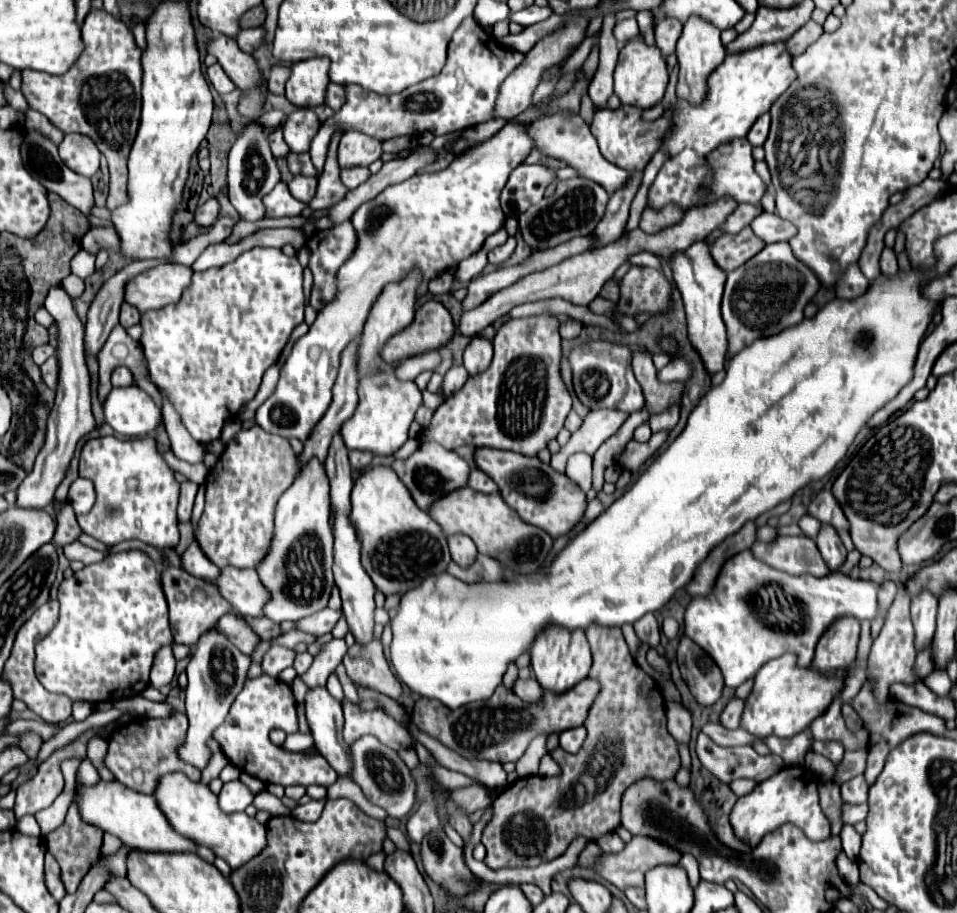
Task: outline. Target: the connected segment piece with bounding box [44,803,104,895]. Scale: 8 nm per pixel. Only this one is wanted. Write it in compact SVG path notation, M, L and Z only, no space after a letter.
M76 803L70 805L70 809L66 813L66 819L64 819L64 825L60 825L52 833L44 835L44 839L46 839L46 851L52 853L52 857L56 857L56 861L58 861L58 865L62 869L62 881L66 885L66 893L68 895L76 893L76 889L78 889L84 873L98 859L100 849L102 849L102 835L104 835L102 829L96 829L96 825L88 825L80 817L80 809L78 809Z

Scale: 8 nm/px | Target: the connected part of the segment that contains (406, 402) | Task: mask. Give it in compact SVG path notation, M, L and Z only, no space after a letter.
M376 373L364 377L358 385L358 409L352 419L340 429L344 445L352 451L368 451L372 455L392 455L408 441L408 429L414 413L422 405L422 393L412 381L398 381L394 373Z

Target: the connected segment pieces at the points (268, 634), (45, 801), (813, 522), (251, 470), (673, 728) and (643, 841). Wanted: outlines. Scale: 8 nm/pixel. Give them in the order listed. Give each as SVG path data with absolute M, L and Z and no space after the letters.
M230 609L228 613L230 613L230 615L238 615L238 617L242 617L242 619L254 629L254 633L260 635L262 641L280 635L280 627L278 627L276 623L272 623L270 619L264 619L264 617L248 617L248 615L242 615L242 613L236 611L236 609Z
M90 731L82 733L74 743L54 751L40 767L38 773L30 779L30 785L20 785L16 789L14 813L19 820L22 815L34 815L36 811L48 807L64 789L64 777L60 763L66 759L84 759L86 741L92 737Z
M804 515L804 517L798 521L798 525L800 525L802 533L808 535L810 539L816 539L816 535L818 535L818 531L820 531L820 527L822 527L822 523L820 523L816 517L812 517L812 515Z
M276 435L276 441L230 441L224 453L220 455L220 461L214 469L214 473L208 473L206 479L206 507L204 513L196 525L196 541L204 555L218 567L254 567L258 565L266 551L268 543L272 539L272 527L274 527L274 505L276 499L292 485L294 477L298 473L296 453L292 451L290 443L284 437Z
M666 701L666 719L670 735L680 743L688 743L692 729L690 711L680 701Z
M632 837L620 853L600 853L590 867L596 875L616 885L620 891L626 887L644 887L644 875L658 865L676 865L680 853L648 837Z

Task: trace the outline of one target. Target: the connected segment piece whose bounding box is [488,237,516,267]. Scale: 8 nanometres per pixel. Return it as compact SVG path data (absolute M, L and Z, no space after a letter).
M508 237L508 241L504 245L498 245L494 247L490 253L488 253L488 261L490 265L502 265L512 253L514 253L514 247L516 247L516 239L514 237Z

